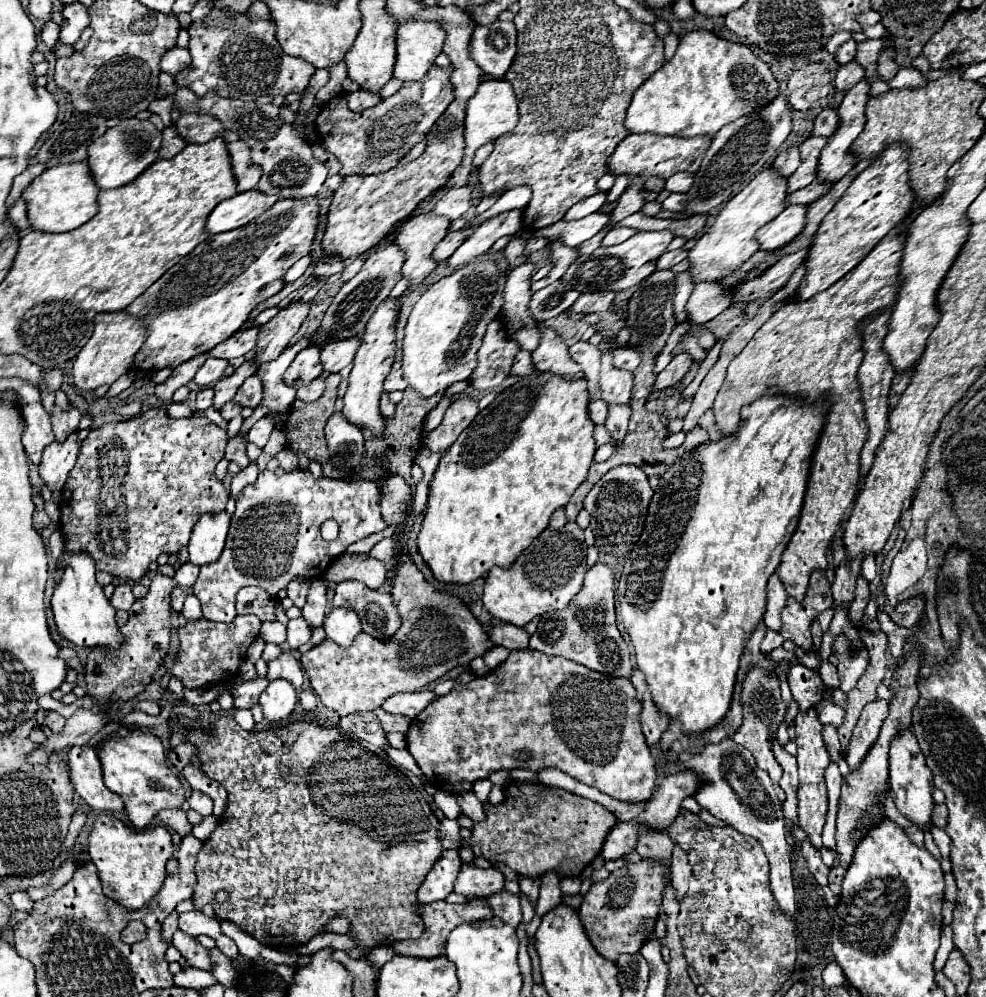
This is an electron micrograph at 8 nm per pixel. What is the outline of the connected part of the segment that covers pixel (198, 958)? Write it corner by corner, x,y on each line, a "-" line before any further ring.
180,929
174,933
172,945
175,945
181,951
181,955
187,959
187,963
191,967
205,969
205,971
209,971
213,967
213,961
209,959
209,949
205,949
197,939
189,937
187,933

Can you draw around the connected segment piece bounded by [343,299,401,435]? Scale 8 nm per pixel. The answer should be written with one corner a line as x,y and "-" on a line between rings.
385,299
381,301
381,305
377,305
377,311
363,331
361,347
357,349
357,355
353,359
353,371
349,375
349,387
343,397
345,417
359,427
371,429
373,435
381,435
385,429
385,419
379,411
379,397
383,393
383,379
387,377
395,361
395,325
399,319
399,309
401,299

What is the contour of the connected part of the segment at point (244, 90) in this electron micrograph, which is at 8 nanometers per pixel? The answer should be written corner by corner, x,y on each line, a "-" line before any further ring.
213,9
207,17
203,17
201,21
193,21
189,25
189,51
193,55
193,63
183,69
181,73
173,75
175,79
175,87
187,87
191,89
197,97
203,97
209,91
217,91
217,95
221,97
229,97
229,99
243,99
243,101
255,101
261,95
289,95
289,93
303,93
305,87
309,85
309,79
315,73
315,67
311,63
307,63
305,59
299,57
291,57
287,53
283,53
283,49
279,47
277,39
275,39
275,23
269,21
249,21
249,17
245,17
247,11
241,13
231,13
227,9

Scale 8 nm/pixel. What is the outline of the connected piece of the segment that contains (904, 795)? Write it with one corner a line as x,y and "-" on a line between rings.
911,729
897,733
897,737
891,741
889,749
889,783
895,793
895,805
897,809
915,821
921,829
925,825
931,825
931,811
933,811
933,785
931,785
931,769
925,763
925,757
917,745
917,739

